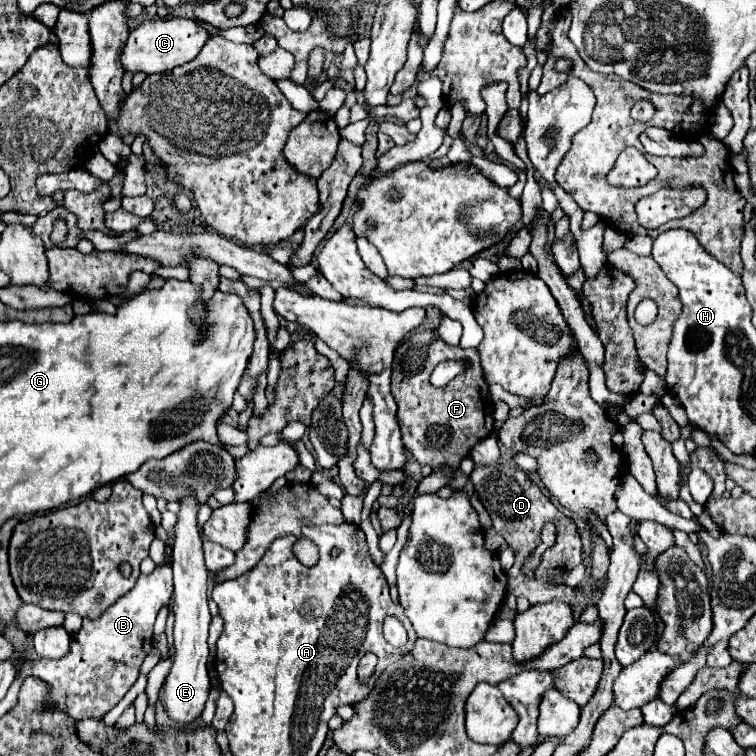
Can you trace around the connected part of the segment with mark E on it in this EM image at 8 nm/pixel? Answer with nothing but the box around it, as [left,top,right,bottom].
[160,494,210,724]

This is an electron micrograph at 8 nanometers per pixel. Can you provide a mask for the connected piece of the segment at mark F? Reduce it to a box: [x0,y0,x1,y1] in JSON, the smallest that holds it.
[392,328,494,470]

